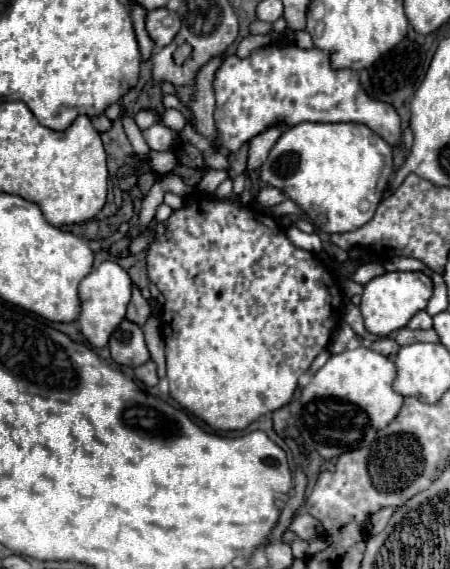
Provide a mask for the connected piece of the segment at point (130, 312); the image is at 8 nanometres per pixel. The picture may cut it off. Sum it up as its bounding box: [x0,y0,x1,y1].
[127,288,151,326]

